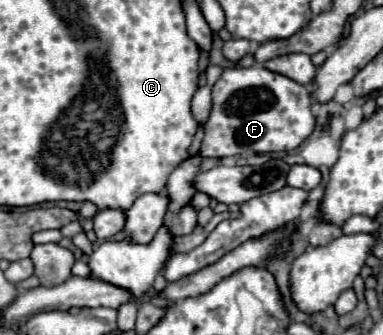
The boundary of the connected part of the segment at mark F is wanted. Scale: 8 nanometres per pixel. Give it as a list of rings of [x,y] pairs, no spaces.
[[[245,67],[245,69],[225,69],[217,83],[213,85],[213,103],[209,119],[205,121],[205,137],[201,143],[201,157],[247,157],[253,153],[281,153],[297,149],[315,129],[315,117],[311,113],[311,97],[305,85],[273,73],[265,67]]]

